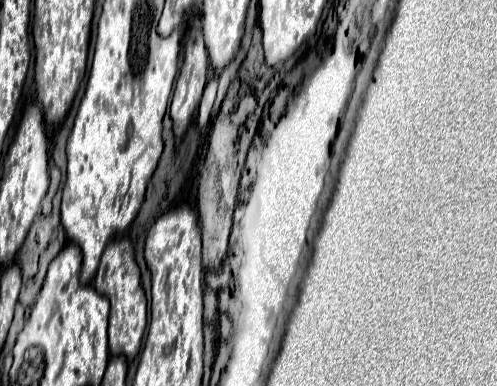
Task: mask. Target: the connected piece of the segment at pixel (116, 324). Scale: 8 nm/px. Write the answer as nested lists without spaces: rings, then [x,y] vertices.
[[[120,238],[120,240],[114,240],[108,244],[108,248],[102,254],[98,274],[94,278],[94,288],[100,294],[106,294],[110,304],[112,304],[110,328],[108,328],[110,354],[124,356],[128,362],[132,362],[142,346],[142,336],[146,330],[146,306],[148,306],[148,302],[146,302],[146,294],[144,294],[142,284],[140,284],[140,270],[138,270],[138,264],[134,260],[134,248],[132,248],[132,242],[128,238]]]

